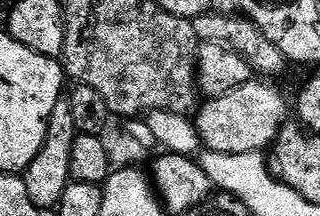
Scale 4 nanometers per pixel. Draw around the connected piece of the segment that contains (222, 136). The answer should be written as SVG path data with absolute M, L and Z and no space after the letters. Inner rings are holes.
M250 81L247 85L239 85L239 89L232 93L227 93L227 97L210 99L200 104L195 122L205 151L234 155L264 152L272 148L277 135L287 122L285 114L288 111L290 114L291 103L290 100L289 103L285 100L285 95L279 88L272 87L269 83L272 82Z

